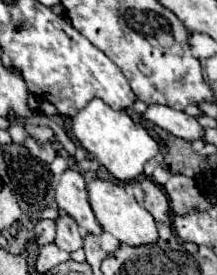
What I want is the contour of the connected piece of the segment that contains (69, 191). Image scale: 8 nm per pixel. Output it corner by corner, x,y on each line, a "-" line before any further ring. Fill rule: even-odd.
67,169
61,173
59,183
55,186
55,200
58,208
65,211
69,217
73,217
83,227
83,231
89,231
95,235
101,233
101,227
95,215
91,213
91,207
87,201
85,181
77,169

